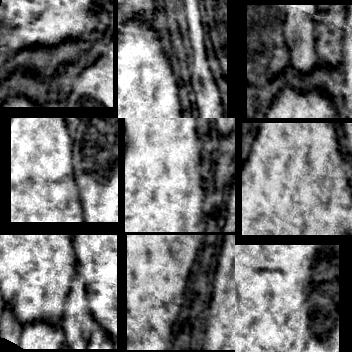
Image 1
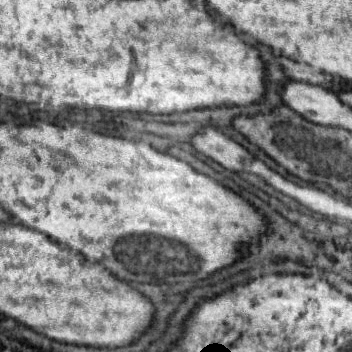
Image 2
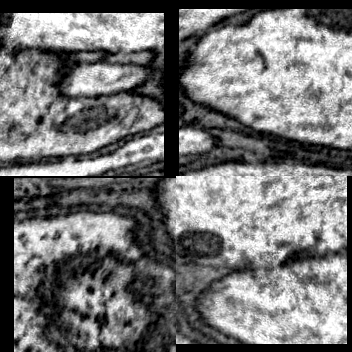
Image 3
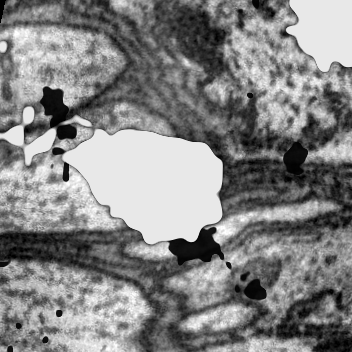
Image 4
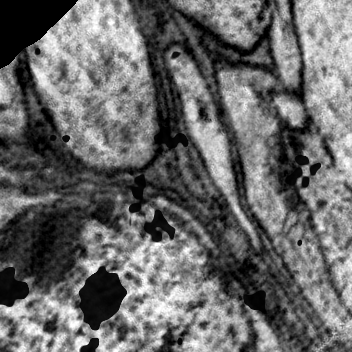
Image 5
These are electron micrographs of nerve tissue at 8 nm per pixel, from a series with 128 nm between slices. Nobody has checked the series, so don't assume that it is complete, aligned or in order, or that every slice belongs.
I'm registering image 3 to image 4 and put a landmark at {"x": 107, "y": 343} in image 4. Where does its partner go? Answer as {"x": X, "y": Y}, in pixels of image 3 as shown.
{"x": 281, "y": 46}

